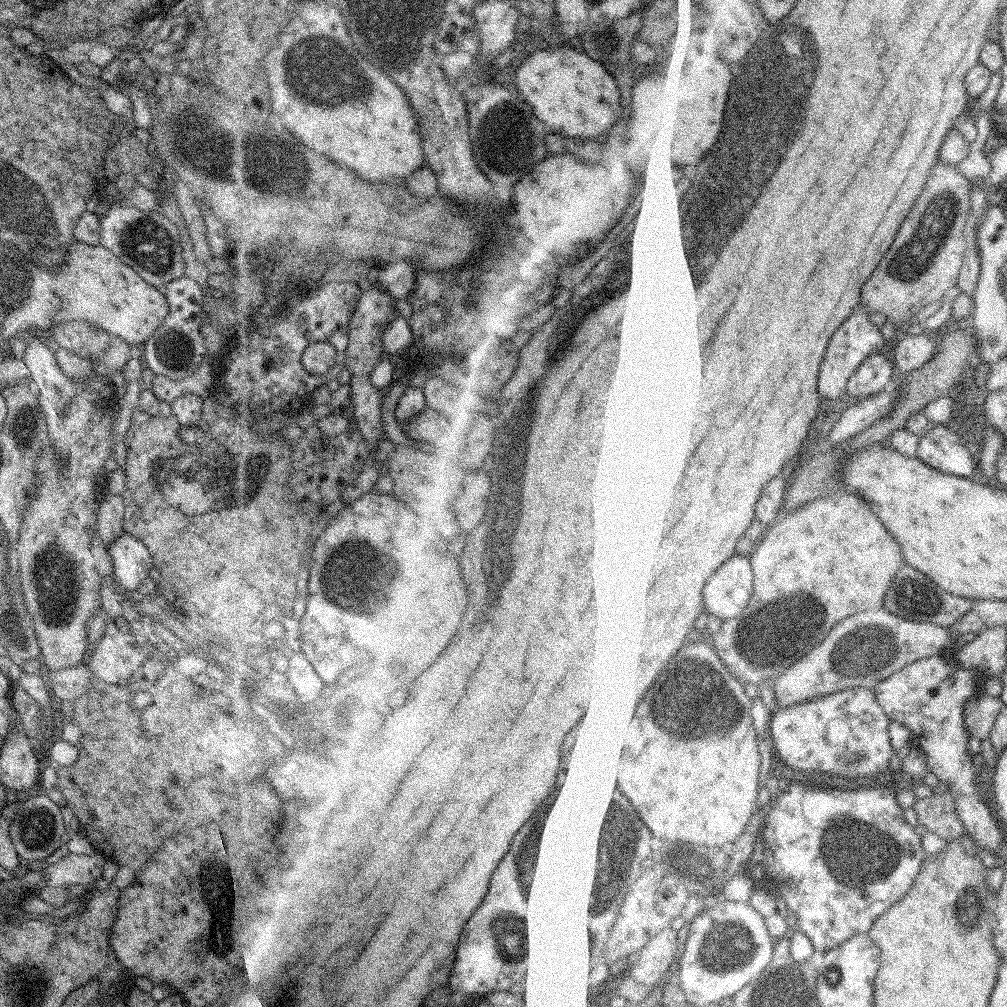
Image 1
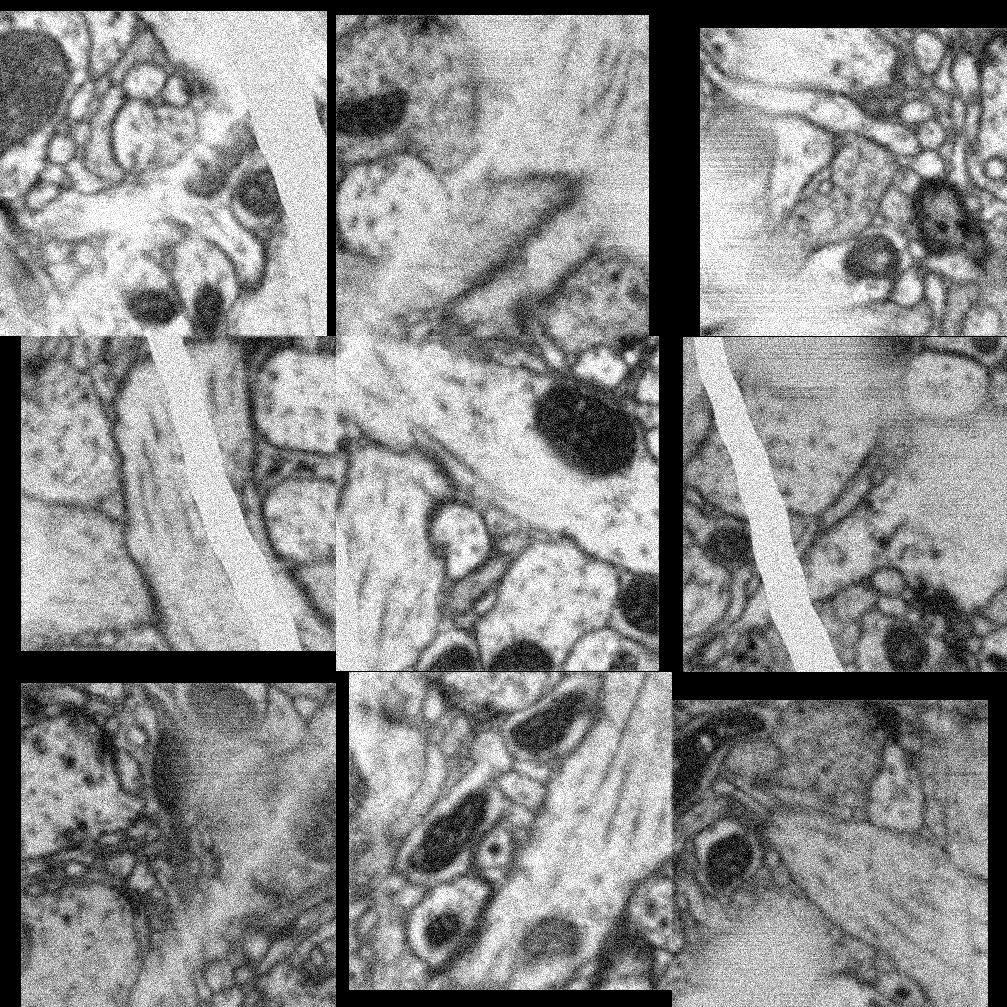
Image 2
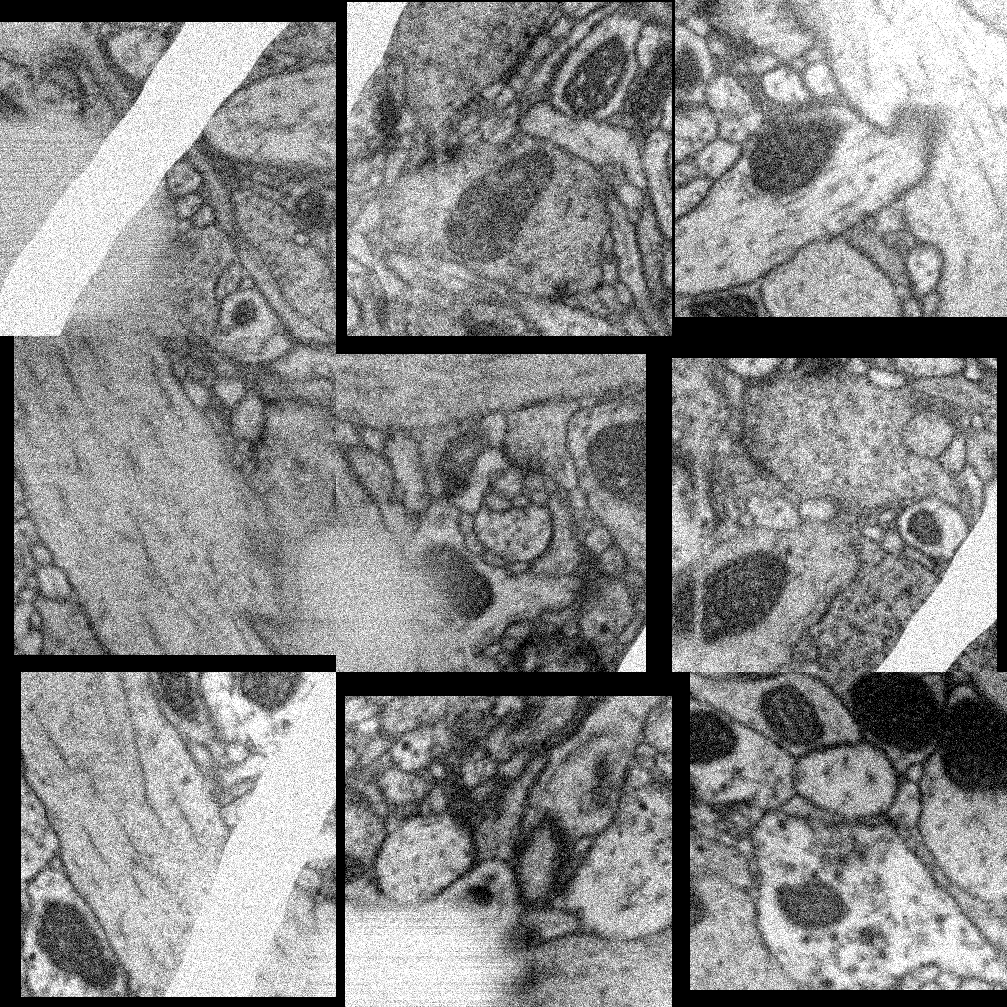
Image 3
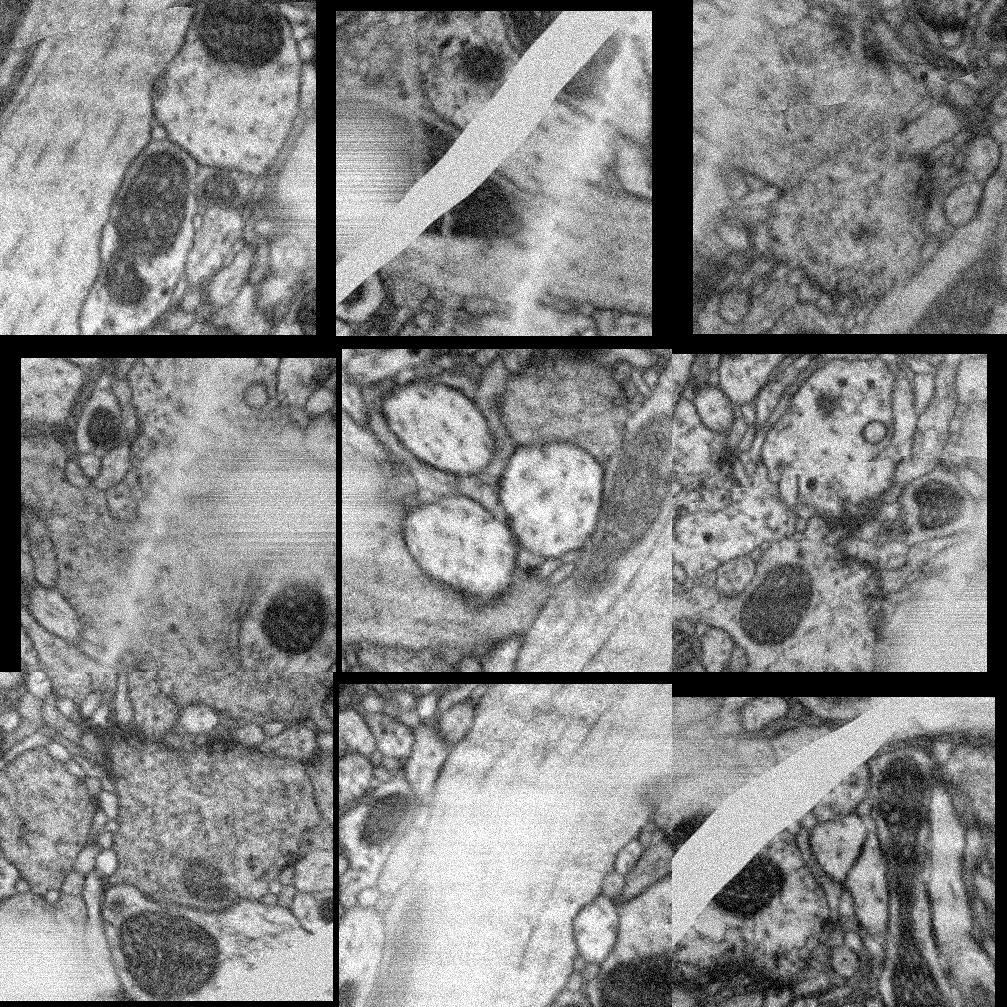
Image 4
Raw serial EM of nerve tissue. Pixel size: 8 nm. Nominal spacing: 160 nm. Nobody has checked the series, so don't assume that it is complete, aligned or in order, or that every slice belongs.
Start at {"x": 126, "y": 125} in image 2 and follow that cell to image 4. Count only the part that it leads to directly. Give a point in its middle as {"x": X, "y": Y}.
{"x": 345, "y": 780}

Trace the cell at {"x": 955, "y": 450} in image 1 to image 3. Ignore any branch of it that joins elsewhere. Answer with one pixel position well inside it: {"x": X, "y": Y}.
{"x": 682, "y": 198}

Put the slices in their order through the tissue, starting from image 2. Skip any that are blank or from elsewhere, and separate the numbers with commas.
2, 3, 4, 1

